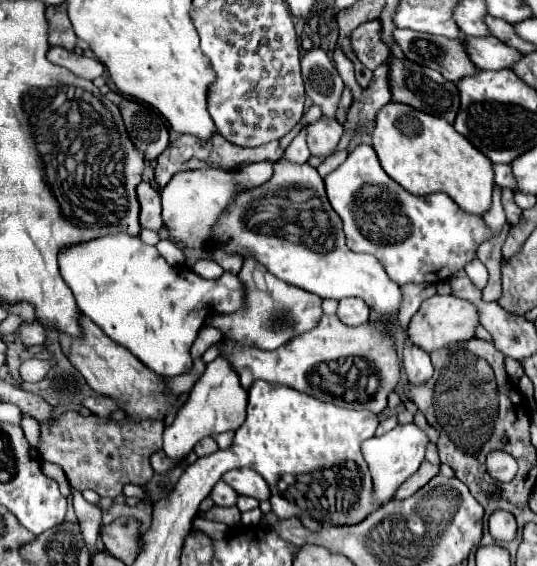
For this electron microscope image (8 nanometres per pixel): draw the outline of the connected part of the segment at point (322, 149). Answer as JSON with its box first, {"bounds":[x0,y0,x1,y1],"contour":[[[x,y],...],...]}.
{"bounds":[307,119,343,159],"contour":[[[319,119],[307,127],[307,145],[313,157],[327,159],[335,153],[343,127],[335,119]]]}

